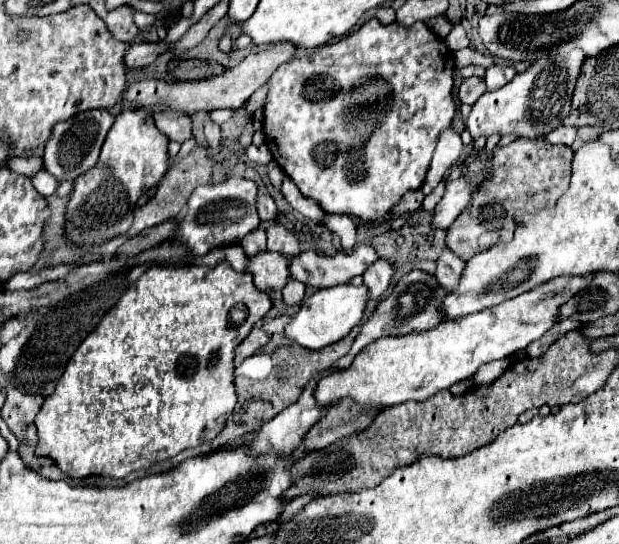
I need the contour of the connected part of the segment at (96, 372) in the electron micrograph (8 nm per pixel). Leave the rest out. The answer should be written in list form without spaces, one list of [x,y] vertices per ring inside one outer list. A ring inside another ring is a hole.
[[[221,261],[215,267],[207,267],[207,265],[183,265],[183,267],[153,265],[149,267],[131,287],[125,289],[117,305],[113,305],[103,315],[97,329],[93,329],[93,333],[89,333],[89,337],[79,345],[79,349],[69,359],[59,383],[55,385],[55,391],[49,397],[45,397],[45,403],[39,415],[35,417],[35,425],[39,431],[39,443],[37,443],[35,455],[51,457],[59,465],[59,469],[73,479],[89,477],[89,475],[105,475],[105,477],[121,479],[131,471],[151,467],[153,463],[171,459],[185,449],[213,441],[215,435],[225,427],[225,421],[233,413],[233,407],[237,403],[235,389],[233,389],[233,351],[249,335],[255,323],[267,315],[269,309],[271,309],[269,295],[255,289],[253,275],[235,273],[227,261]]]

